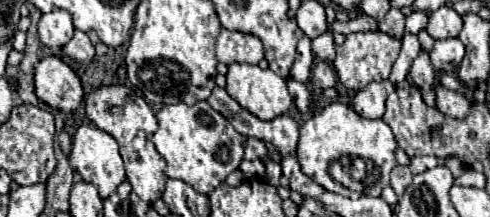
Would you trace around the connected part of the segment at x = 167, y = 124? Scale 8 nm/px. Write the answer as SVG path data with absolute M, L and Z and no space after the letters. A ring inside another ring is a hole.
M178 102L172 106L164 106L158 114L158 130L152 138L156 150L166 160L166 176L178 178L200 194L214 192L230 172L238 170L242 156L244 156L244 144L246 136L238 134L234 126L216 112L208 102L196 102L192 106Z

